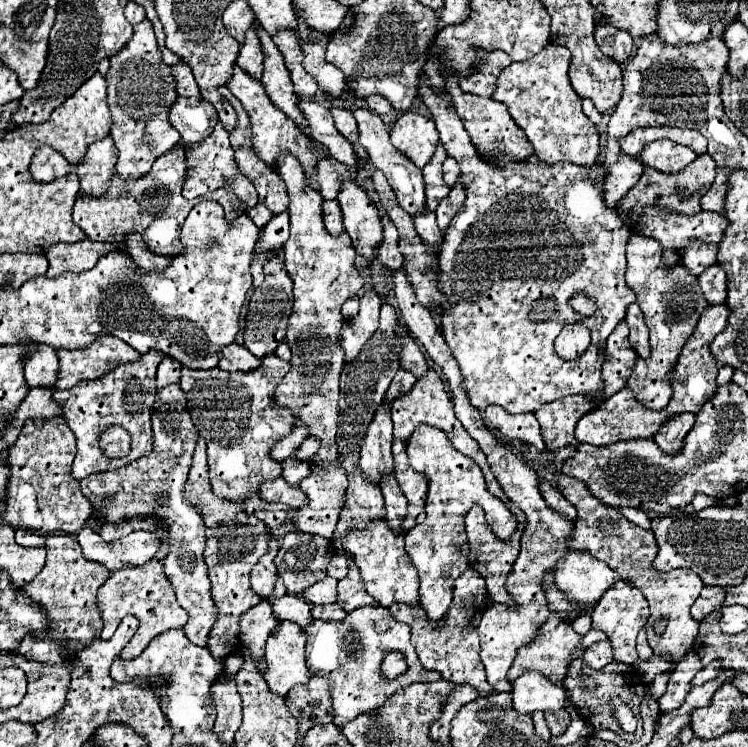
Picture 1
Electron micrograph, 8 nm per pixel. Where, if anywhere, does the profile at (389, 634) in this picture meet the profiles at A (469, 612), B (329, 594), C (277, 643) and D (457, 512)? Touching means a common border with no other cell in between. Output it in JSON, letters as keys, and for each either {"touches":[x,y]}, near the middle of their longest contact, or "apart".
{"A":{"touches":[412,644]},"B":"apart","C":{"touches":[305,652]},"D":"apart"}

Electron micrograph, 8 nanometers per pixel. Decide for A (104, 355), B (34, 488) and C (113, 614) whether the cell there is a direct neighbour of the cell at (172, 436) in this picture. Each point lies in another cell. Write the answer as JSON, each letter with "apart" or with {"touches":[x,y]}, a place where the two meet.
{"A":"apart","B":{"touches":[85,497]},"C":{"touches":[172,584]}}

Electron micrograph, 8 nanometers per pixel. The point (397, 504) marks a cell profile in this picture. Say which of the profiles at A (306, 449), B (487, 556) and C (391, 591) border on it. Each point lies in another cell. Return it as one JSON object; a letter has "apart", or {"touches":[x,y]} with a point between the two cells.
{"A":"apart","B":"apart","C":{"touches":[390,526]}}

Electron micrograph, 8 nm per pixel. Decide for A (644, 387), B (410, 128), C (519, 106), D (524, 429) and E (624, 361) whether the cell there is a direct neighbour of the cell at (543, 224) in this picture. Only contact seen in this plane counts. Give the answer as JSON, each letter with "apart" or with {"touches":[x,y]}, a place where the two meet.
{"A":{"touches":[625,271]},"B":{"touches":[436,129]},"C":{"touches":[563,162]},"D":{"touches":[506,409]},"E":{"touches":[604,357]}}

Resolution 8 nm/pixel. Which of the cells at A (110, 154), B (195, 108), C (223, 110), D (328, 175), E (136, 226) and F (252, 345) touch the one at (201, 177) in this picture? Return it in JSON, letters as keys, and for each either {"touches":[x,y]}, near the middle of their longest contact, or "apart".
{"A":"apart","B":{"touches":[204,138]},"C":{"touches":[224,127]},"D":"apart","E":{"touches":[185,178]},"F":"apart"}

